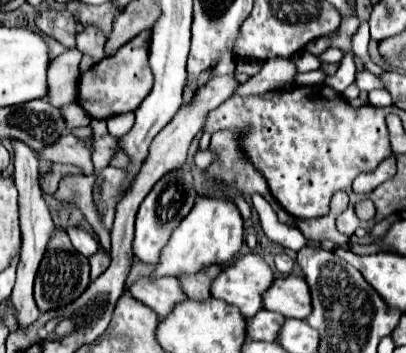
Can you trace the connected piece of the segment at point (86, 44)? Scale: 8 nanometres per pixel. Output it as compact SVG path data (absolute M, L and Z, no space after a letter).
M94 24L92 26L88 26L88 28L84 28L78 36L76 36L76 40L78 40L78 50L82 52L82 54L88 54L88 56L92 56L94 60L94 64L98 64L102 58L104 58L104 42L106 42L106 38L104 38L104 32L100 30L100 28L96 28Z

